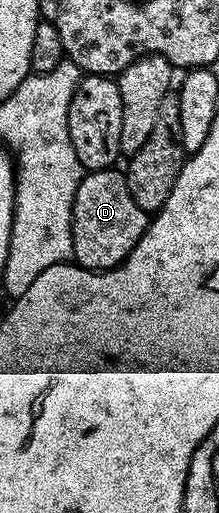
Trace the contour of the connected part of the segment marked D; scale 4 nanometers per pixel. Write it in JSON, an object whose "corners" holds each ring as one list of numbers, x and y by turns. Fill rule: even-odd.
{"corners":[[119,169,89,170,76,185,72,201,72,258,83,270,115,270,146,232,149,211,134,204,128,179]]}

